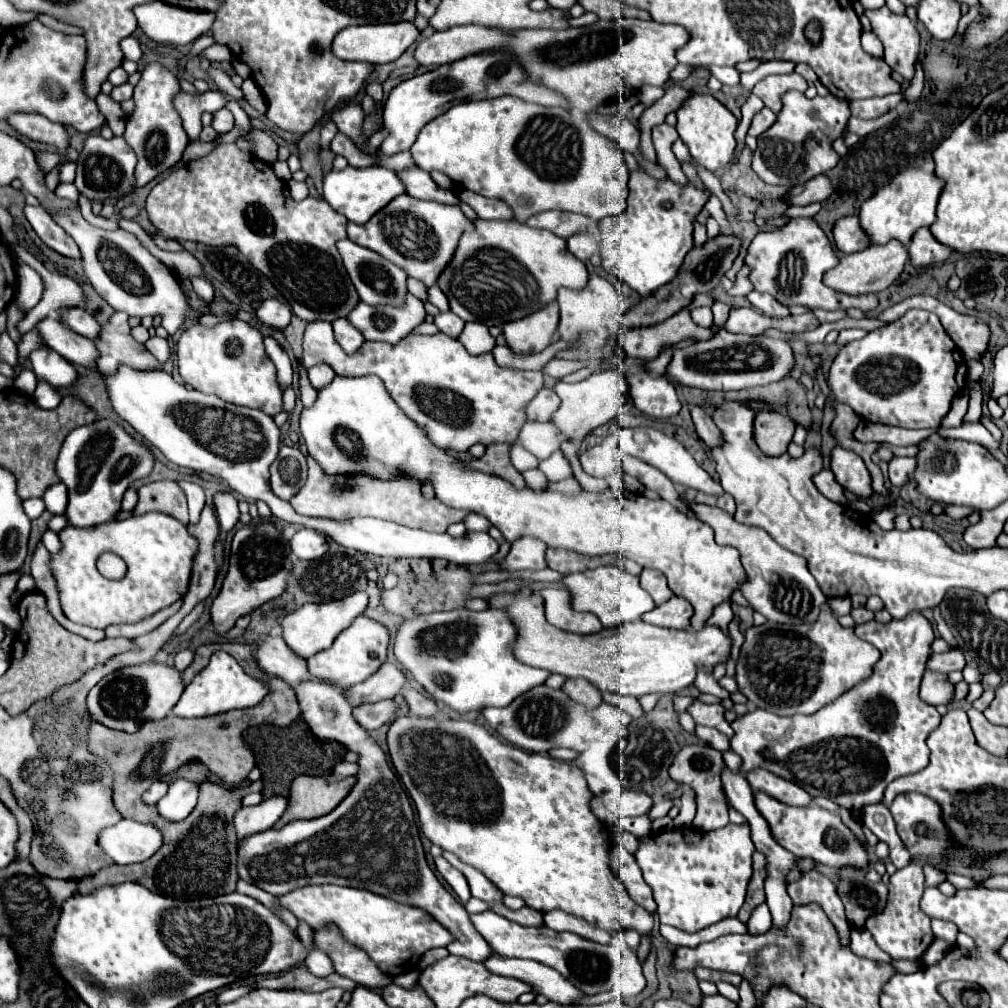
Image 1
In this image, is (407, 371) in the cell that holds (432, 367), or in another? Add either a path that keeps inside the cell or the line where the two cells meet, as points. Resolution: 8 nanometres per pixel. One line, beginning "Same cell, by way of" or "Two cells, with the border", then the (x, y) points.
Same cell, by way of (419, 364)

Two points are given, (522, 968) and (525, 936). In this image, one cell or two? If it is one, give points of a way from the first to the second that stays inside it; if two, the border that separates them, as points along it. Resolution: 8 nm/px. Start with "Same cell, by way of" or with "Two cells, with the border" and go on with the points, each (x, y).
Two cells, with the border (493, 952), (499, 953), (504, 957), (531, 959), (553, 967), (558, 973), (562, 974), (562, 977), (571, 981), (572, 985), (577, 986), (585, 995)

